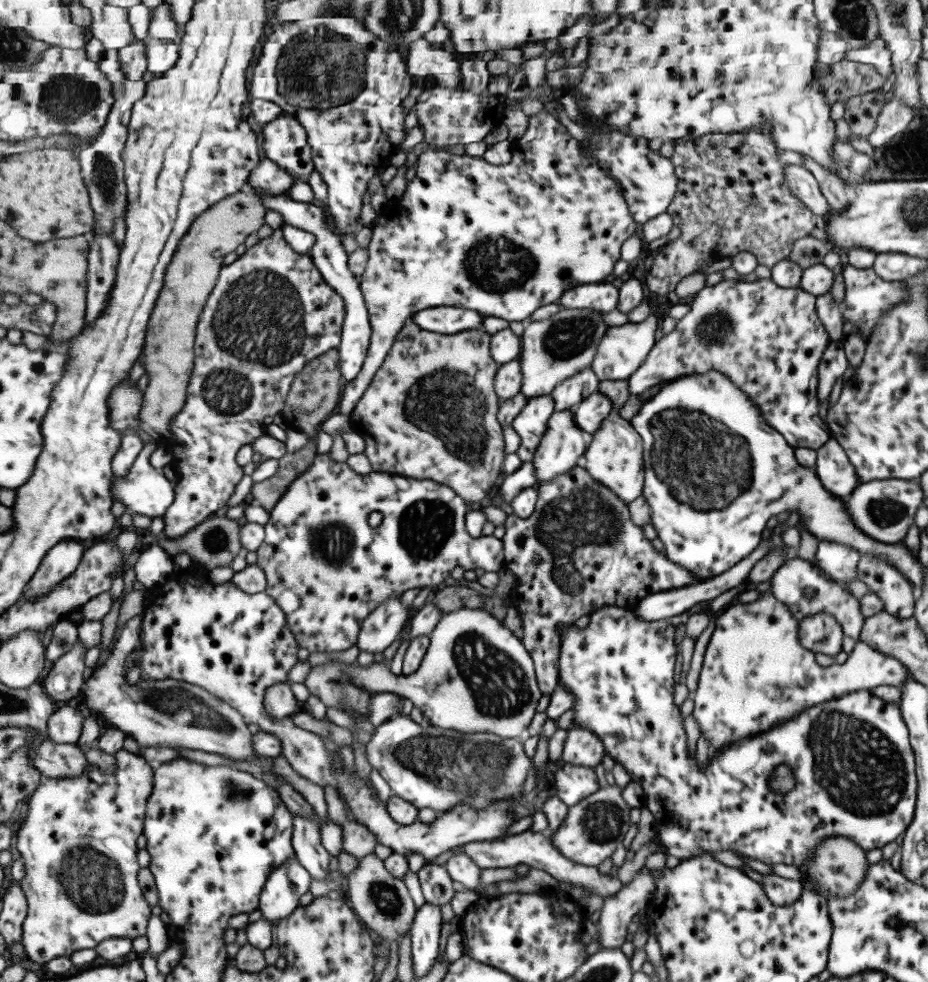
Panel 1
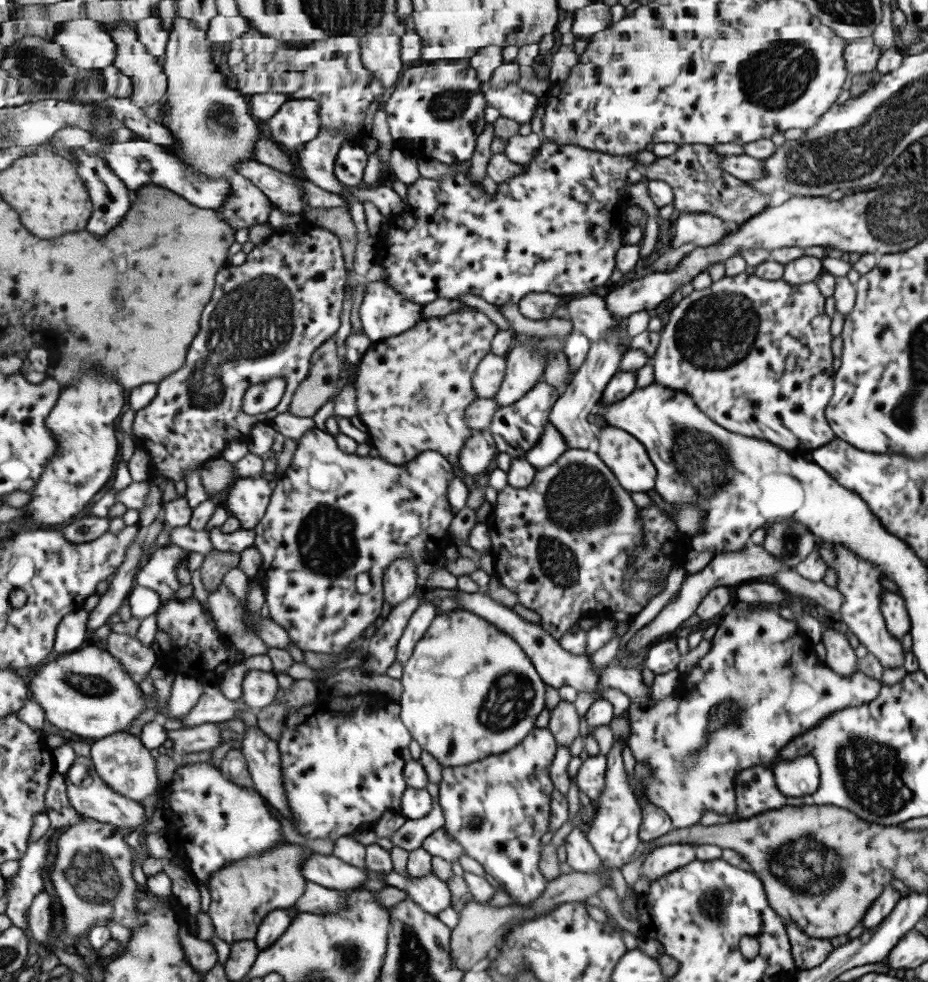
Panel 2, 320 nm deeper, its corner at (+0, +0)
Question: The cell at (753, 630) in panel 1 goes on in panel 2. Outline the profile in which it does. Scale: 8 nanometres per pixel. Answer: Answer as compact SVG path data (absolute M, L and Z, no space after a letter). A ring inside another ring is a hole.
M737 605L733 608L728 608L719 618L717 623L717 630L712 636L712 643L710 646L710 651L697 660L697 664L690 668L687 674L679 674L680 685L678 689L669 695L661 698L658 702L655 702L650 708L644 708L647 706L646 702L649 702L649 689L643 681L641 681L641 669L642 665L637 665L632 668L621 668L618 664L609 663L605 668L603 668L599 682L595 687L595 690L589 690L589 692L599 692L604 688L615 688L619 692L623 692L625 696L628 696L630 700L630 705L628 706L627 718L629 722L629 734L624 739L624 744L628 746L631 754L636 762L646 762L650 770L651 779L639 779L640 786L637 784L637 794L639 798L645 802L656 806L663 810L663 812L670 818L670 823L674 828L682 829L692 824L699 823L701 819L701 814L703 812L716 812L717 814L725 814L731 816L735 813L735 793L734 793L734 780L736 774L743 770L744 768L751 768L753 766L769 766L770 771L773 772L773 781L775 786L780 790L783 796L791 798L791 796L797 796L797 794L813 794L817 784L819 784L819 770L817 770L817 764L811 755L804 755L801 757L796 757L793 760L783 760L779 762L777 760L777 754L779 750L783 748L783 744L787 740L791 740L795 736L799 736L804 732L807 732L815 726L821 723L821 719L827 718L830 714L837 712L838 710L843 710L844 708L851 708L852 706L861 706L871 702L879 692L881 683L874 678L869 678L865 676L858 669L850 676L842 676L835 674L827 665L822 661L817 659L815 651L813 651L814 644L807 639L807 636L795 625L793 621L783 619L777 611L768 609L758 609L756 611L748 611L749 605L744 607L743 605Z

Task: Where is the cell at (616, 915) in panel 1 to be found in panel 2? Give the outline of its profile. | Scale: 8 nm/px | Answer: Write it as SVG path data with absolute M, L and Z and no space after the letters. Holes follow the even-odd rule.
M690 843L658 846L647 853L638 874L650 880L659 878L694 859L694 848Z

